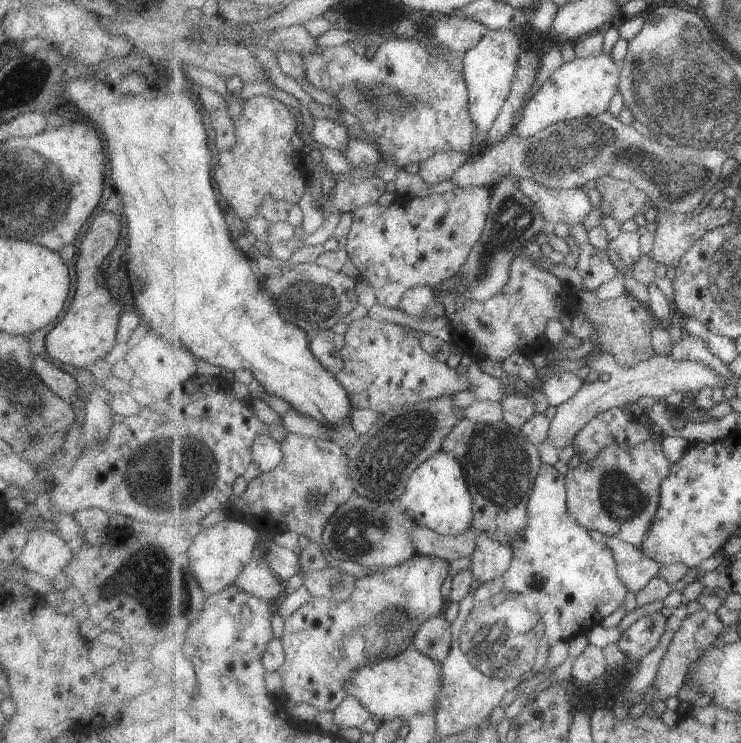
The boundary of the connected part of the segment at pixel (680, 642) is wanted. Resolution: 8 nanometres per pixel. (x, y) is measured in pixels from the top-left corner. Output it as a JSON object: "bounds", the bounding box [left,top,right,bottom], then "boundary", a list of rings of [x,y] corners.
{"bounds":[654,608,725,701],"boundary":[[[701,608],[684,618],[661,659],[654,682],[654,701],[659,699],[665,701],[666,698],[671,698],[671,696],[677,697],[678,692],[685,685],[685,678],[688,678],[687,674],[690,672],[692,665],[695,665],[701,656],[703,657],[705,652],[713,646],[713,642],[719,638],[719,634],[723,630],[725,630],[725,623],[719,618],[717,612],[712,613]]]}

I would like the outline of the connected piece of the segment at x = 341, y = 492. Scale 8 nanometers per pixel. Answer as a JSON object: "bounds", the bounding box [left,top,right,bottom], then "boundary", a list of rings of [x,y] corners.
{"bounds":[227,433,353,544],"boundary":[[[287,433],[285,438],[282,440],[282,451],[283,451],[283,460],[277,468],[274,468],[272,471],[267,471],[266,473],[261,472],[261,474],[254,479],[251,479],[248,482],[247,488],[242,495],[235,497],[232,495],[230,502],[228,504],[227,514],[232,517],[237,517],[240,521],[250,522],[258,531],[265,532],[269,536],[277,536],[287,531],[295,532],[299,537],[301,535],[307,535],[311,541],[316,541],[318,544],[321,543],[321,534],[326,528],[326,524],[329,523],[330,518],[333,516],[334,512],[342,506],[343,503],[346,503],[353,496],[353,479],[350,475],[350,456],[346,451],[345,446],[341,443],[339,438],[330,438],[328,439],[319,439],[318,437],[309,437],[307,435],[302,435],[301,433]]]}

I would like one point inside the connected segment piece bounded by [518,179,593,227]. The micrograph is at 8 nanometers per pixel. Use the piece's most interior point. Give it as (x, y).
(571, 206)

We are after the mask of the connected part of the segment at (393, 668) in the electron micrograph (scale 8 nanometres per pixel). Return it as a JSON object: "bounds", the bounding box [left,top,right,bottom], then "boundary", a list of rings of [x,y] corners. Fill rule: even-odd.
{"bounds":[344,649,442,723],"boundary":[[[407,649],[401,654],[390,659],[383,659],[379,663],[369,663],[357,669],[352,677],[344,684],[345,692],[348,695],[357,697],[372,712],[374,718],[379,723],[394,718],[403,717],[409,720],[417,713],[435,713],[438,692],[442,687],[442,664],[435,662],[432,658],[425,656],[415,649]]]}

